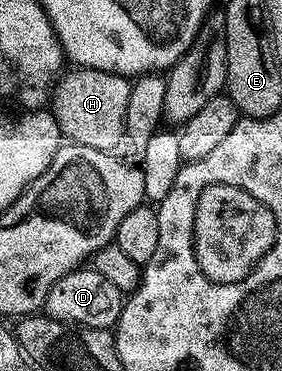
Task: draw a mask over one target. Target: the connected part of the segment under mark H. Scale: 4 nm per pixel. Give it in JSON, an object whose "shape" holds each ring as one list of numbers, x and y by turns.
{"shape":[[77,68,74,71,58,81,51,102,51,112,62,135,74,145,95,148,113,157,126,157,125,154,133,148,125,127,132,86,130,79,126,75,102,70]]}

